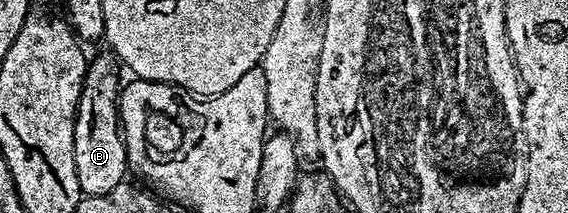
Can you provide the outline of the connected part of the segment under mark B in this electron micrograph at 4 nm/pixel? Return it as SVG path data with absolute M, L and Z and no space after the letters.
M113 56L98 57L86 67L86 77L82 80L82 90L78 100L78 110L74 116L74 158L76 159L76 179L80 179L83 195L108 195L112 187L127 180L126 145L122 141L122 126L118 120L118 94L120 65Z

